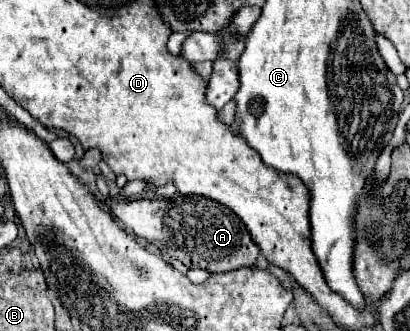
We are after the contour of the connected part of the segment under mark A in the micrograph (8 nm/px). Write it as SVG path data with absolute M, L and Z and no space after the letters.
M175 194L165 200L141 198L141 200L111 200L111 212L119 222L135 232L139 238L157 246L163 254L181 260L187 268L201 268L209 274L237 270L241 266L255 266L261 254L259 246L253 242L249 230L219 202L205 196L181 196Z

